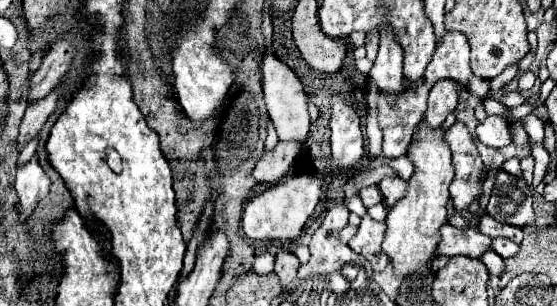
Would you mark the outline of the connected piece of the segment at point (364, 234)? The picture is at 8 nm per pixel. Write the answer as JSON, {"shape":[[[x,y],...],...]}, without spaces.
{"shape":[[[365,215],[361,219],[357,235],[349,241],[349,247],[355,253],[363,255],[371,263],[373,271],[383,271],[385,265],[389,263],[387,255],[381,249],[381,243],[383,243],[383,237],[385,237],[385,229],[387,229],[385,221],[375,221],[369,215]]]}

